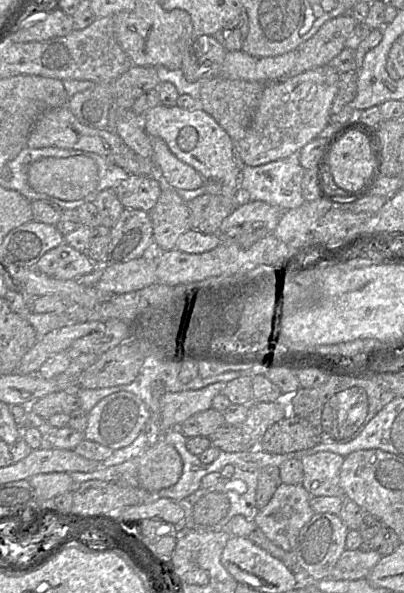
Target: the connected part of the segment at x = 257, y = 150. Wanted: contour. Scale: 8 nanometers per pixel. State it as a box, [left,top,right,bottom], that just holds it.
[236,65,340,166]

